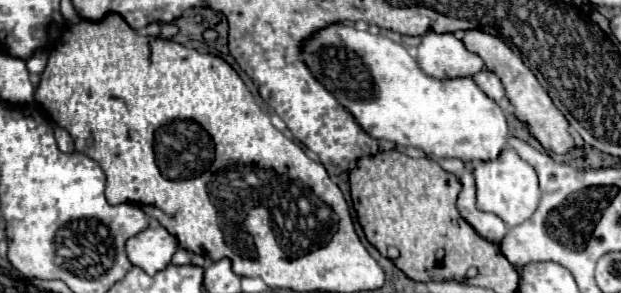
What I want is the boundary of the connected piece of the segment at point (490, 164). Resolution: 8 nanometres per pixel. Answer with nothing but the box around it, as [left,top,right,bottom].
[474,147,540,227]

